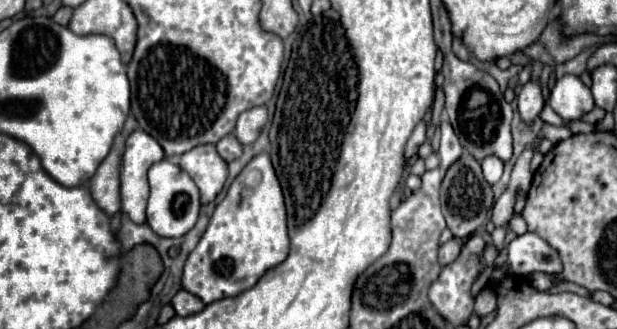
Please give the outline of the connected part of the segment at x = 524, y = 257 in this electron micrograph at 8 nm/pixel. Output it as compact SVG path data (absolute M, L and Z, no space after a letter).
M530 231L508 245L508 265L514 275L530 275L534 271L558 275L562 267L558 251Z

